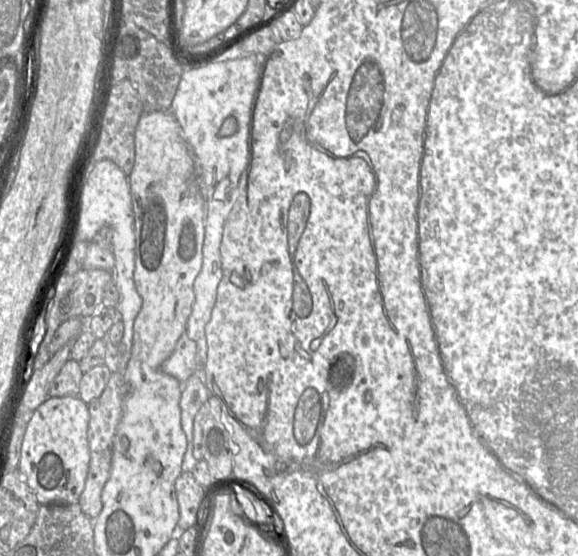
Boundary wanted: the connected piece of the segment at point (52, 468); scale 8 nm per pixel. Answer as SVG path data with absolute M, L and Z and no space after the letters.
M78 395L48 397L30 418L21 445L18 470L42 504L76 504L90 464L88 404Z

